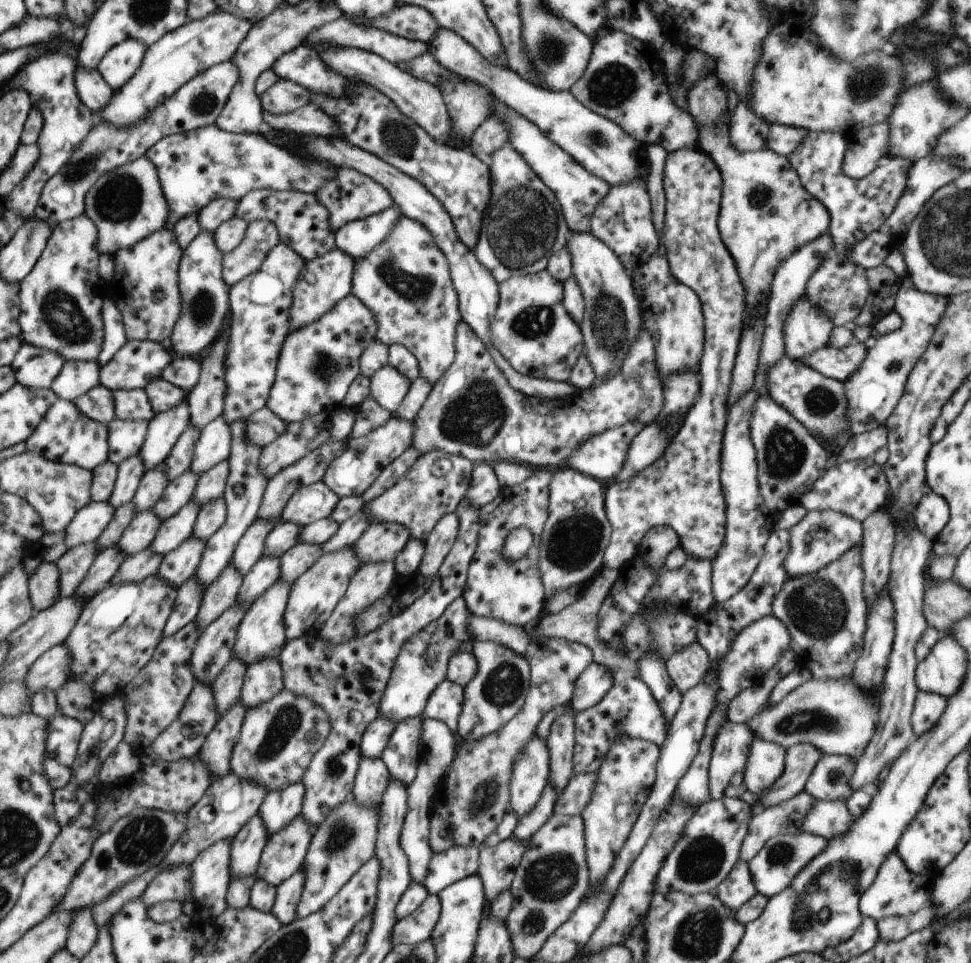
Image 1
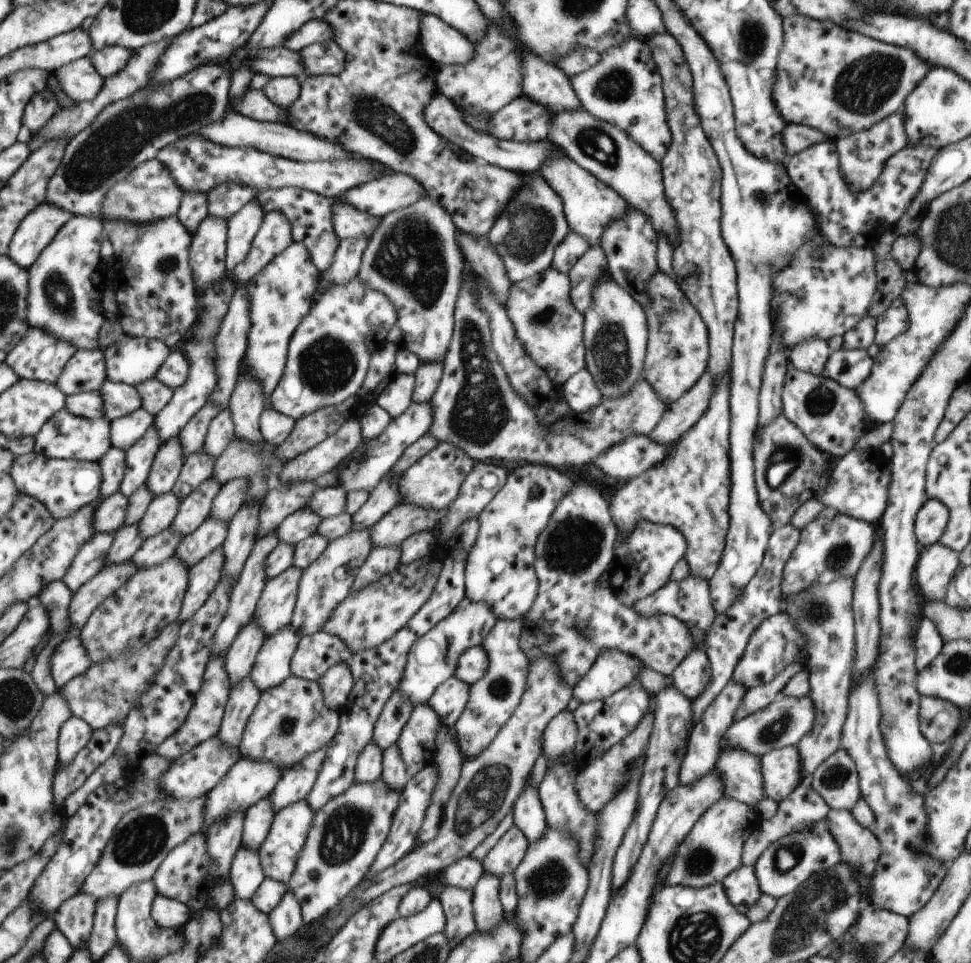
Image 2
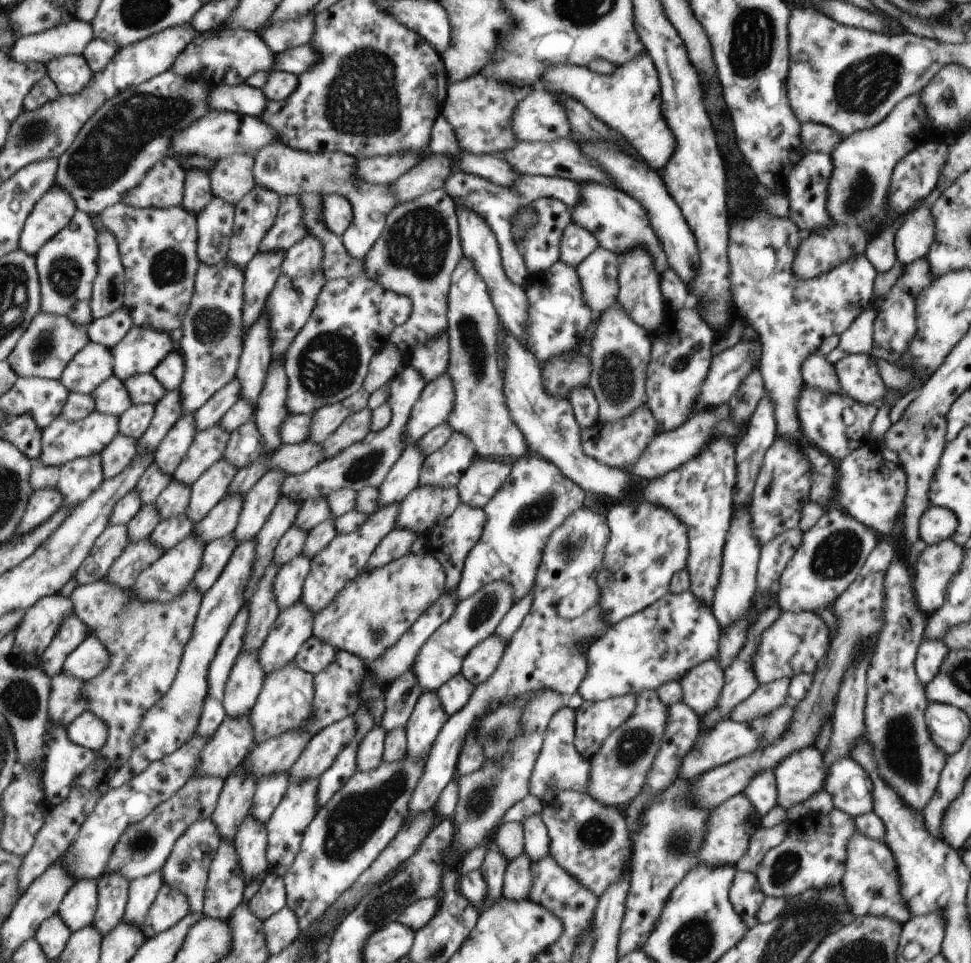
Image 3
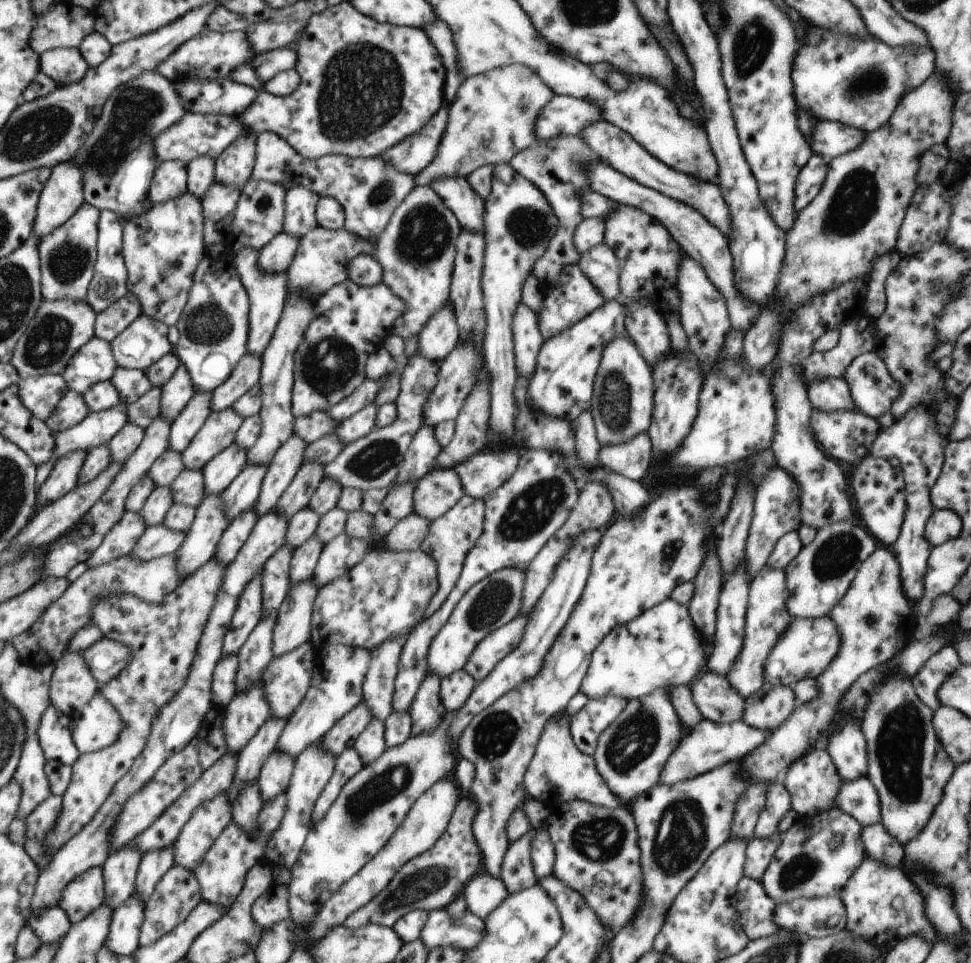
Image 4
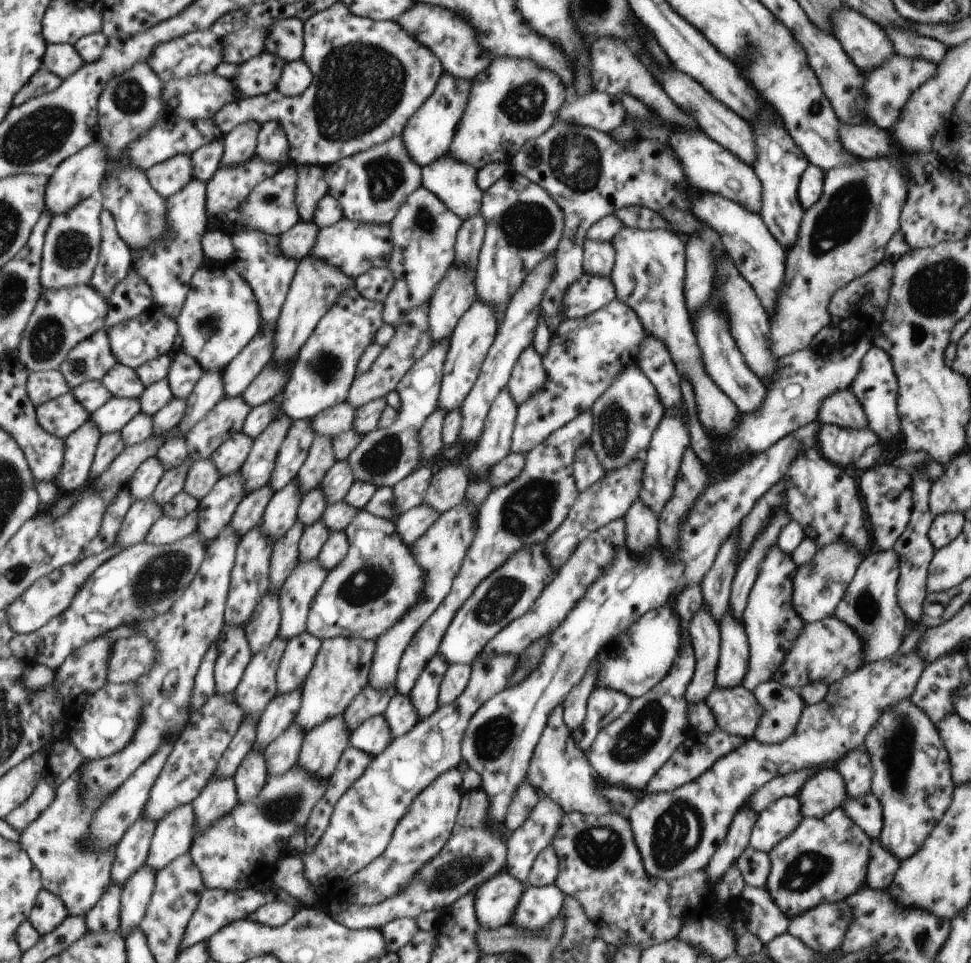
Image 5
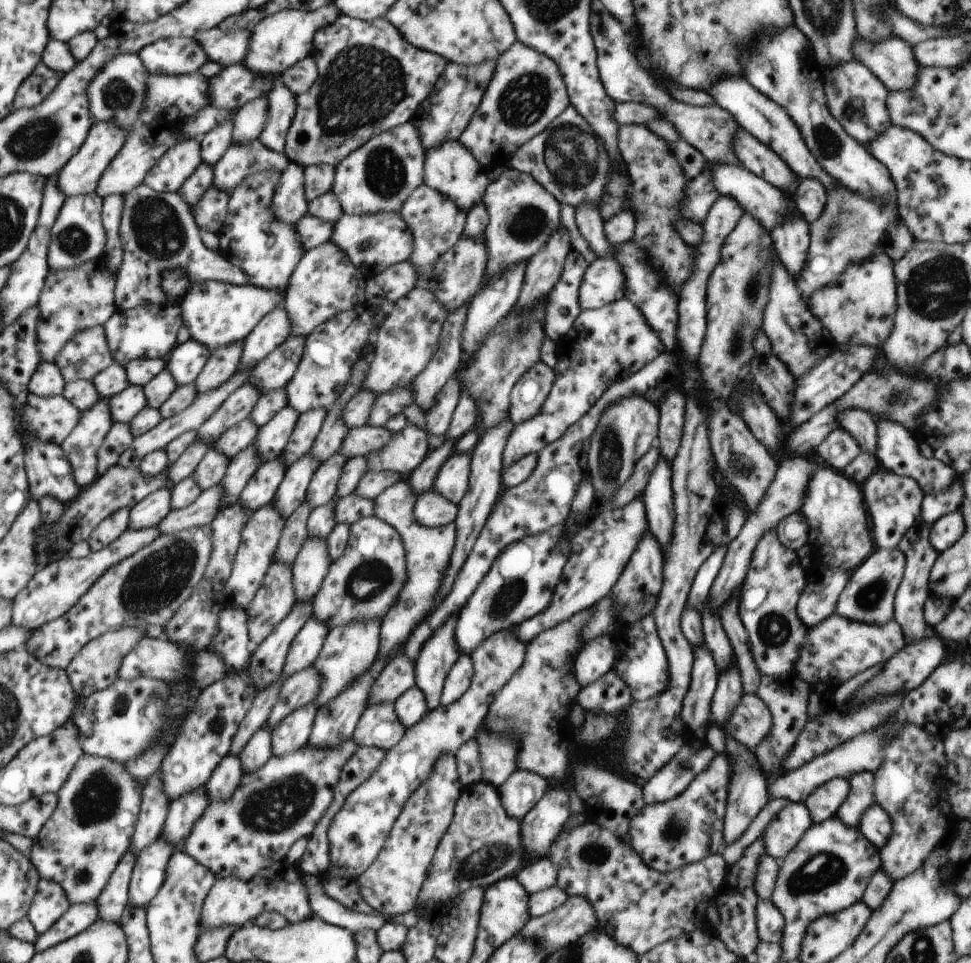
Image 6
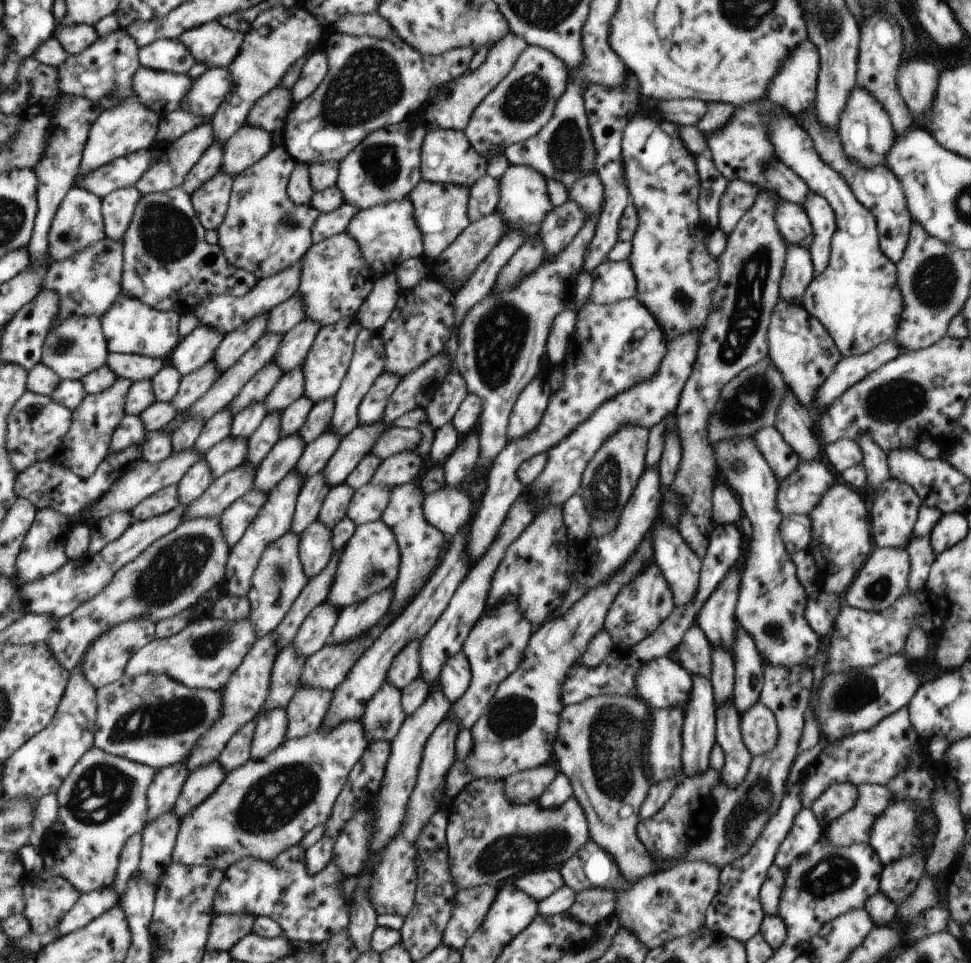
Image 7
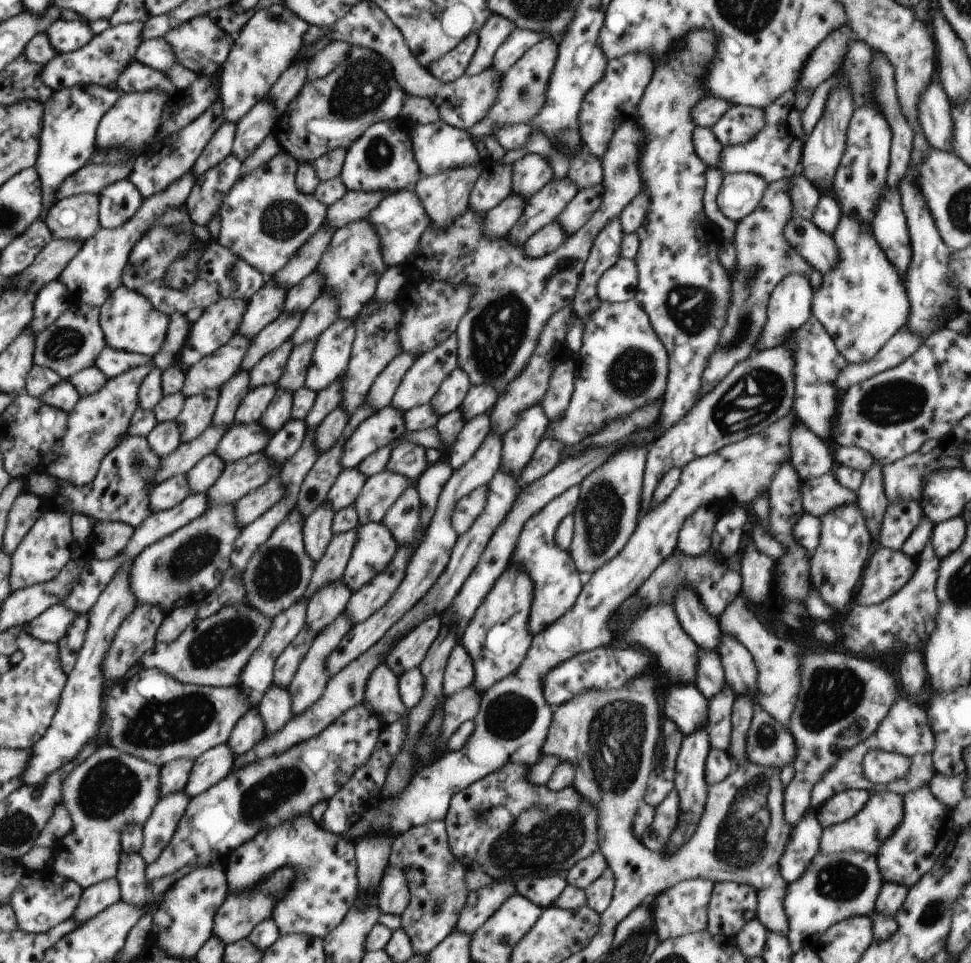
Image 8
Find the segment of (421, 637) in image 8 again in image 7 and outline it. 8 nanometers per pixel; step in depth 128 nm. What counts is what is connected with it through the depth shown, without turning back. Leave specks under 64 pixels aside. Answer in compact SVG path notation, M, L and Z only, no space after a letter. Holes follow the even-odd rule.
M421 640L410 642L395 658L387 673L387 681L400 691L414 683L420 675L419 649Z

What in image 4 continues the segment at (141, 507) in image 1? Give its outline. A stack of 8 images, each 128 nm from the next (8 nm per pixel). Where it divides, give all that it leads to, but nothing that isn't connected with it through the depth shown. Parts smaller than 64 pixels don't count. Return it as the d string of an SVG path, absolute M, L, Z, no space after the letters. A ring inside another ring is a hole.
M195 392L170 426L166 447L181 454L212 412L212 392Z

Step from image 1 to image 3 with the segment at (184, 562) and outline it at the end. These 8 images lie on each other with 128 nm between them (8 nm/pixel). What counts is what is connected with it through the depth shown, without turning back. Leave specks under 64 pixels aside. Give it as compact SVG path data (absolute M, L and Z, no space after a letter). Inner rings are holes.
M227 494L210 513L194 525L196 538L202 538L207 545L212 540L233 533L244 506L244 497L244 494Z

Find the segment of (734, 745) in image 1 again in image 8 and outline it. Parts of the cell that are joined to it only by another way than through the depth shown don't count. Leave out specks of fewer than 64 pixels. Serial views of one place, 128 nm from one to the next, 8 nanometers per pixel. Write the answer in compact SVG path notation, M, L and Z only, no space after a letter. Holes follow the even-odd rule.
M805 814L802 820L792 827L790 840L784 848L784 856L778 862L781 875L787 884L800 880L800 876L806 872L808 864L819 852L818 840L821 834L822 826L815 815Z

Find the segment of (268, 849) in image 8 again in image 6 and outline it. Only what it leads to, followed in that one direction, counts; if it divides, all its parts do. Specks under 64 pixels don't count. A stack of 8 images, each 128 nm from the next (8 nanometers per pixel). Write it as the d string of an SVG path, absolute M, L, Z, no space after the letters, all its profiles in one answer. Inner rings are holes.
M298 862L284 864L284 868L262 870L260 875L249 882L237 880L234 876L216 880L203 905L202 919L199 920L200 931L212 931L226 926L242 927L246 922L253 922L264 912L281 913L289 923L298 923L314 917L301 882L301 874L304 872Z

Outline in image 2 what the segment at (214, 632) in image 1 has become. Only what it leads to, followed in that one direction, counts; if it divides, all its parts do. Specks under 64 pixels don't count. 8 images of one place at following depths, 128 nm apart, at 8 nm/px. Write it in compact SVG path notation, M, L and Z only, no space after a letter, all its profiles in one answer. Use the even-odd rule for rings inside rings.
M276 530L270 532L268 536L260 538L260 540L255 540L250 556L248 556L248 560L244 562L244 568L242 572L240 572L240 576L237 578L234 588L232 589L231 608L228 609L224 620L220 622L220 628L216 630L216 638L214 638L214 642L212 642L212 657L226 654L227 650L232 646L234 638L238 636L243 626L246 626L246 624L252 620L262 589L267 581L266 570L264 570L264 560L266 560L268 554L278 546L279 542L280 540L278 540Z

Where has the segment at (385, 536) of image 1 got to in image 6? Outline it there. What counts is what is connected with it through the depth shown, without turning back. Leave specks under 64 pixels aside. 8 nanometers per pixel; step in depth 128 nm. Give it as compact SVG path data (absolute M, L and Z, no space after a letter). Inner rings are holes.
M470 452L449 456L435 476L433 492L458 506L469 488L470 460Z

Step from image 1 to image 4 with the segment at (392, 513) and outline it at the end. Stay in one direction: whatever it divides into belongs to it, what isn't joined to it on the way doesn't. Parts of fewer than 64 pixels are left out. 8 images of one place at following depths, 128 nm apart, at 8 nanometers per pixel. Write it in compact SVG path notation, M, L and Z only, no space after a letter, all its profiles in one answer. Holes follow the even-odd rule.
M486 370L486 372L475 382L470 395L467 396L465 404L460 409L457 419L455 420L456 428L454 438L452 438L452 442L450 442L446 448L442 448L442 452L438 454L435 468L440 468L440 470L444 470L444 468L446 468L446 470L450 468L454 469L456 465L460 464L460 462L468 460L468 458L485 450L488 446L489 443L486 438L486 433L491 401L491 378L492 376L490 376L490 372Z

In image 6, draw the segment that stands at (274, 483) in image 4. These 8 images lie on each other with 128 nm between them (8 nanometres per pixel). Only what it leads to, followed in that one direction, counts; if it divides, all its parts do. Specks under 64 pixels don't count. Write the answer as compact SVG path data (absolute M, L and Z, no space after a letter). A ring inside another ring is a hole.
M317 409L299 416L282 454L286 467L294 465L300 458L309 454L316 436L320 433L327 412L326 409Z

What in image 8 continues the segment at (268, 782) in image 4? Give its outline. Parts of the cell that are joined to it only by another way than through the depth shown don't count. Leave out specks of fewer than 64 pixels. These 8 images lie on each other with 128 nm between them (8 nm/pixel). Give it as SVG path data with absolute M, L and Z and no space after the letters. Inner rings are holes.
M342 612L332 624L326 626L322 632L314 637L310 650L305 654L300 666L298 666L298 670L296 670L296 674L292 678L292 682L289 684L292 702L291 711L293 714L306 712L306 710L311 708L312 704L322 696L322 692L324 692L326 684L331 677L331 675L328 674L328 670L326 670L326 664L324 664L324 662L326 662L326 658L328 658L336 648L339 648L340 641L352 628L354 628L354 622L350 620L350 616L346 616L346 612Z

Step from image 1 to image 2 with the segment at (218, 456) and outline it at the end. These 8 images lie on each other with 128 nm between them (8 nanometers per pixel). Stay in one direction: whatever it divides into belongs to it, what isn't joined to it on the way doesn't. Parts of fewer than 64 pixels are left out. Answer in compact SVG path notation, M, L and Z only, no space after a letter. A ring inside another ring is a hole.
M224 408L218 416L214 416L214 420L209 424L208 434L203 444L204 452L217 459L226 450L226 446L230 444L234 436L232 414L229 408Z

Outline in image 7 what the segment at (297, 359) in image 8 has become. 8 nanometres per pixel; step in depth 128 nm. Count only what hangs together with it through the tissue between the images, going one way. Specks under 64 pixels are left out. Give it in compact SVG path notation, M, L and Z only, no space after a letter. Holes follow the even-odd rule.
M303 366L283 374L272 391L264 398L267 414L282 413L304 393Z

